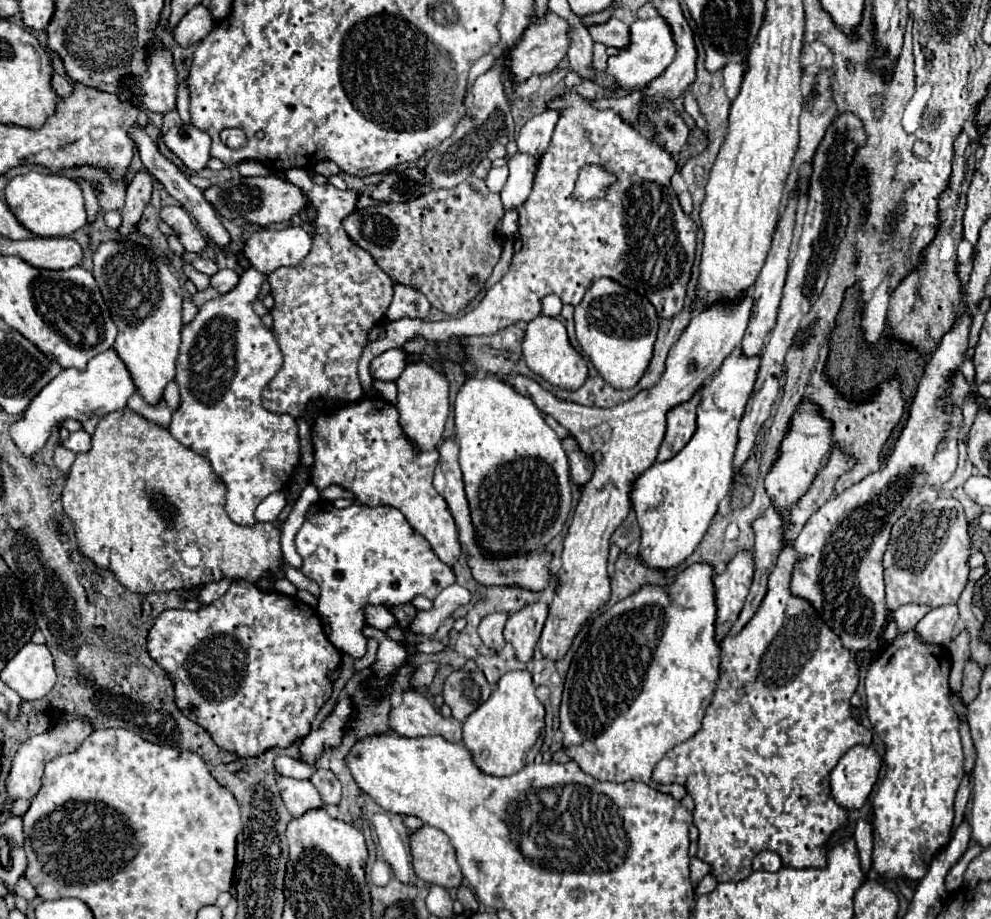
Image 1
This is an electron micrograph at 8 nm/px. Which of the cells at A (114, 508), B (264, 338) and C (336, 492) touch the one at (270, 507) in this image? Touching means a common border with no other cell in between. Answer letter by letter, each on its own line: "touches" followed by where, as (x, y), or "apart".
A: touches (266, 522)
B: touches (261, 500)
C: apart

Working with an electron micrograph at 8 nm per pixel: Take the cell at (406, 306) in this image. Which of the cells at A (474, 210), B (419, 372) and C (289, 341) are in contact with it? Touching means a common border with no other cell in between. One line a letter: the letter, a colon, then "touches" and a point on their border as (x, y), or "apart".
A: touches (417, 290)
B: apart
C: touches (391, 300)

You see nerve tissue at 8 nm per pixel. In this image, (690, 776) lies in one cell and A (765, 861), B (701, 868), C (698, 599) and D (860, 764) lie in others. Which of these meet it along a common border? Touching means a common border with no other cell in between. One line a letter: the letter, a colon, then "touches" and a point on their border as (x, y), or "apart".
A: touches (766, 850)
B: touches (706, 862)
C: touches (694, 734)
D: touches (835, 766)

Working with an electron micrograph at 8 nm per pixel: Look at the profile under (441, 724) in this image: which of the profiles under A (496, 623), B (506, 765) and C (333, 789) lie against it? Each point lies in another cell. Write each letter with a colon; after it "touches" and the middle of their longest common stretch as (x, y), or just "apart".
A: apart
B: touches (460, 732)
C: apart

